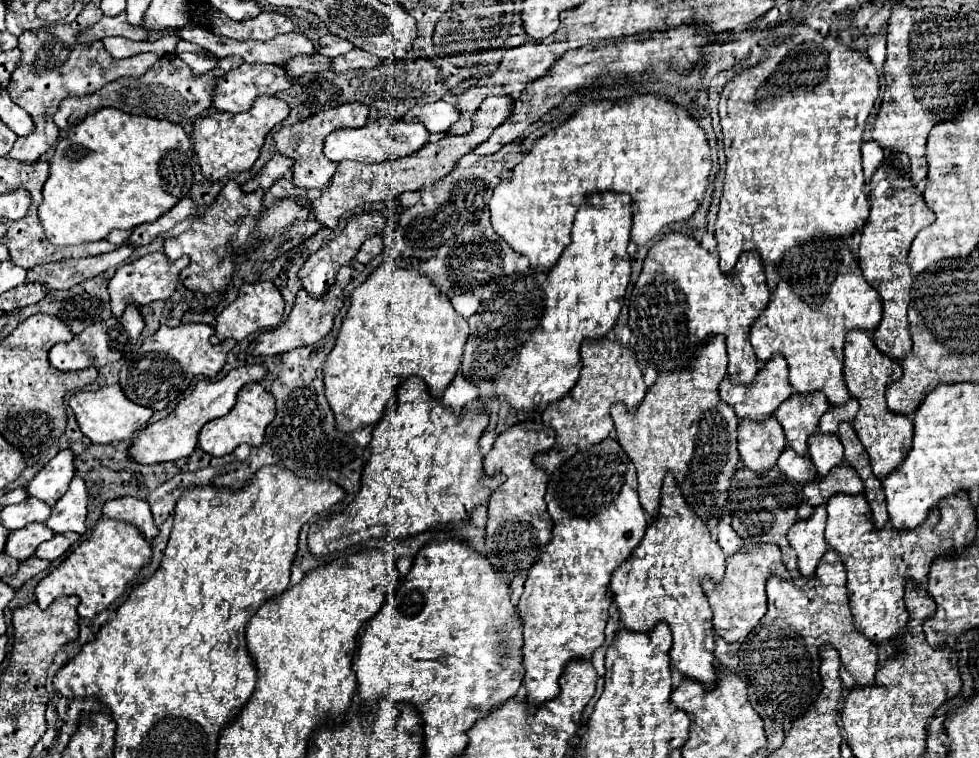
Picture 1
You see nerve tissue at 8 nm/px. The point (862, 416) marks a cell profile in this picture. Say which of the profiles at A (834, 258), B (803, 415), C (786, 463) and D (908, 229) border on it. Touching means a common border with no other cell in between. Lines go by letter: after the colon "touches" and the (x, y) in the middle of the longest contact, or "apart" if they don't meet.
A: touches (843, 356)
B: apart
C: apart
D: touches (880, 350)

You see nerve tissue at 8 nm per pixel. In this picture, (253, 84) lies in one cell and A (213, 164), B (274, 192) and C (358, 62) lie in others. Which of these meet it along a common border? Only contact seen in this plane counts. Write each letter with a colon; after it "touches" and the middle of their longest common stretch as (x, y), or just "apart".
A: touches (251, 105)
B: apart
C: apart

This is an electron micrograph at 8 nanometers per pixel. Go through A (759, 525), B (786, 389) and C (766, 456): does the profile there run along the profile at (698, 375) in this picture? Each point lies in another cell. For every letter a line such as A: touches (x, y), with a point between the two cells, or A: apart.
A: touches (728, 485)
B: touches (726, 402)
C: touches (736, 440)

